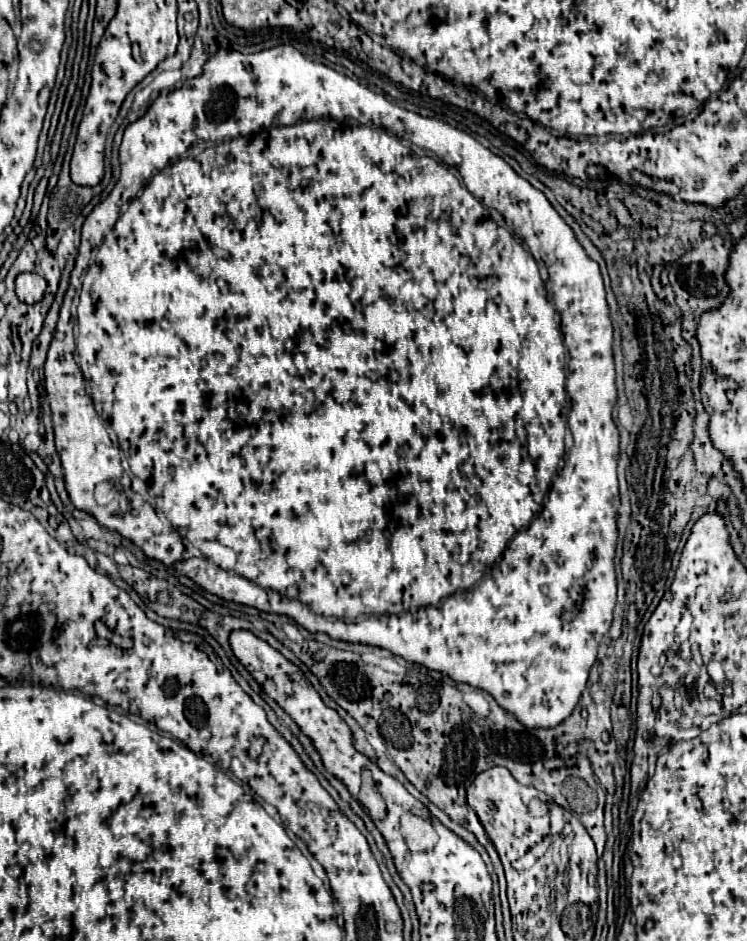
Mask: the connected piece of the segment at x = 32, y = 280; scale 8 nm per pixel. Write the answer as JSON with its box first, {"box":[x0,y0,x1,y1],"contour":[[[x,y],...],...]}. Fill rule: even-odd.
{"box":[15,273,47,305],"contour":[[[21,273],[15,279],[15,293],[17,293],[19,301],[29,303],[29,305],[33,305],[33,303],[43,299],[45,287],[47,287],[45,279],[41,279],[35,273]]]}

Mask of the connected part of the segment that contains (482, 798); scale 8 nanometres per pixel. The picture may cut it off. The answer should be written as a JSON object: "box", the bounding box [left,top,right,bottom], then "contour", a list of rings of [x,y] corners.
{"box":[467,767,548,873],"contour":[[[491,767],[491,769],[479,773],[475,777],[475,781],[471,783],[471,787],[467,789],[467,803],[477,813],[479,821],[483,823],[483,827],[489,835],[489,839],[493,841],[493,845],[495,845],[501,861],[503,861],[505,873],[509,873],[509,871],[517,873],[511,863],[525,855],[527,849],[534,846],[533,841],[538,843],[541,837],[548,835],[548,815],[535,819],[527,811],[529,801],[535,797],[547,801],[547,797],[541,791],[537,791],[535,787],[525,787],[525,785],[517,783],[515,777],[505,767]]]}

